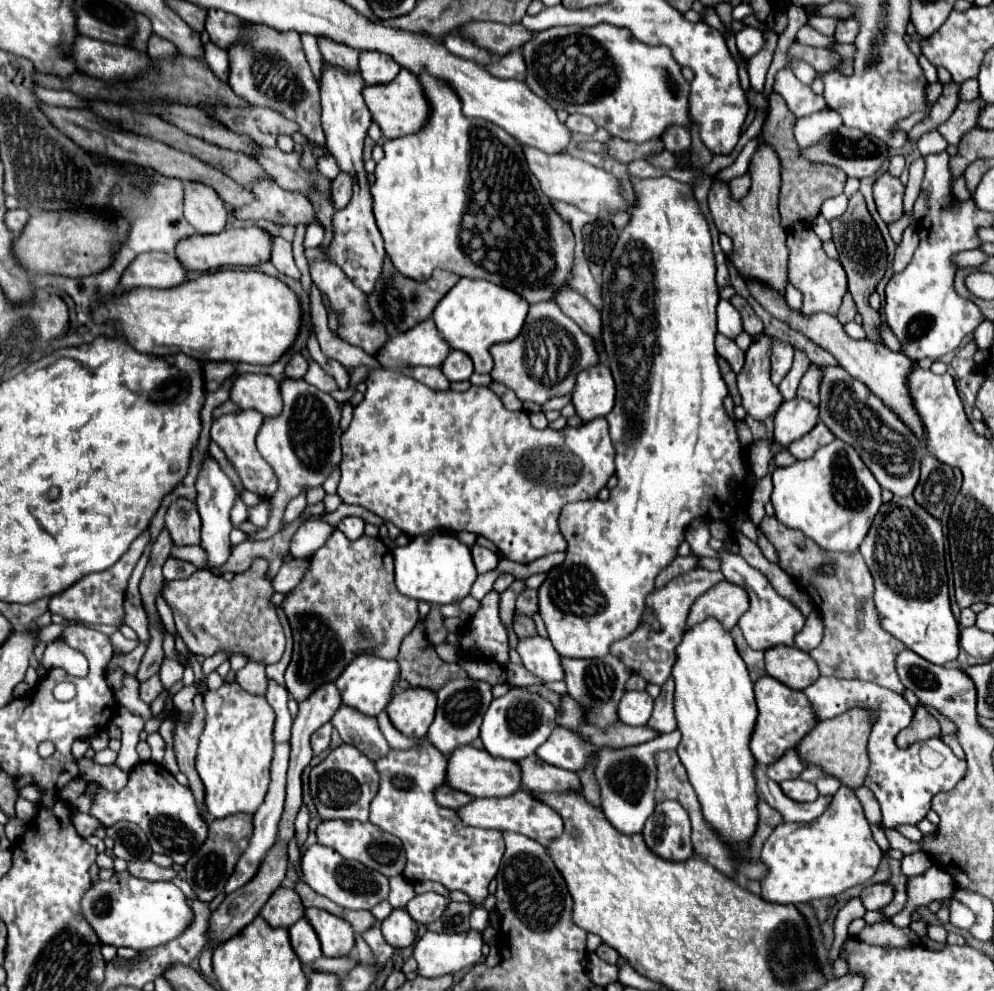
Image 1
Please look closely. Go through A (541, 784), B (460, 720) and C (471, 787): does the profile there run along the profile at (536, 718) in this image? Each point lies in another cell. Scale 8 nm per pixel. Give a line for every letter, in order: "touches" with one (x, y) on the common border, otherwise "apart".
A: touches (527, 756)
B: touches (482, 717)
C: touches (499, 757)

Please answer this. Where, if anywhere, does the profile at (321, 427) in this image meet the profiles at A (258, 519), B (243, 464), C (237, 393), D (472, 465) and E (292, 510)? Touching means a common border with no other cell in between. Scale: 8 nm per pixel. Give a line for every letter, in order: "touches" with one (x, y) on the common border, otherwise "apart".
A: touches (269, 514)
B: touches (266, 460)
C: touches (281, 401)
D: touches (341, 449)
E: touches (287, 504)

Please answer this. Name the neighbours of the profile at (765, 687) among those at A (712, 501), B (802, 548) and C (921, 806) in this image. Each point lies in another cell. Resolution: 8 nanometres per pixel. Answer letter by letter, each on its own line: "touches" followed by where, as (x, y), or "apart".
A: apart
B: apart
C: touches (810, 704)

